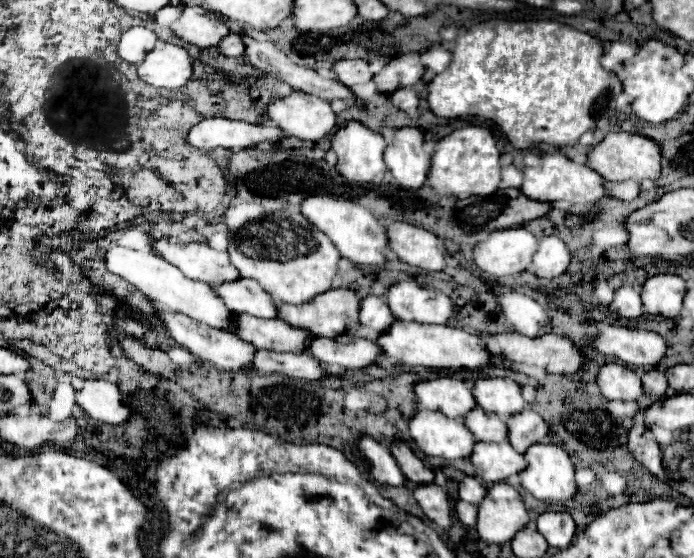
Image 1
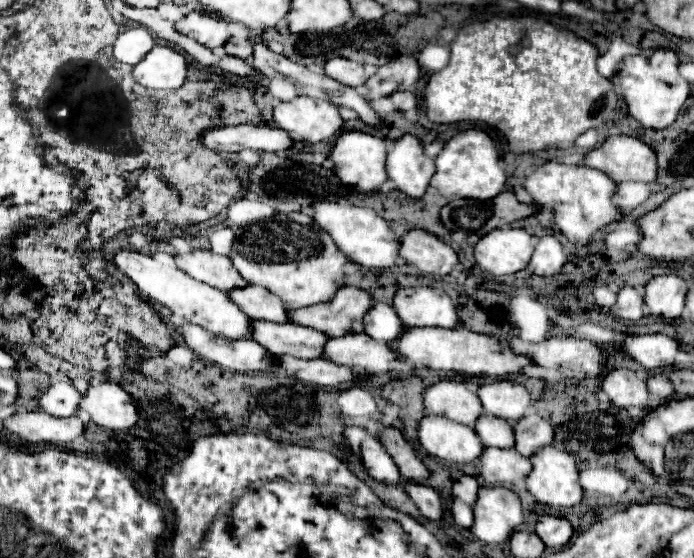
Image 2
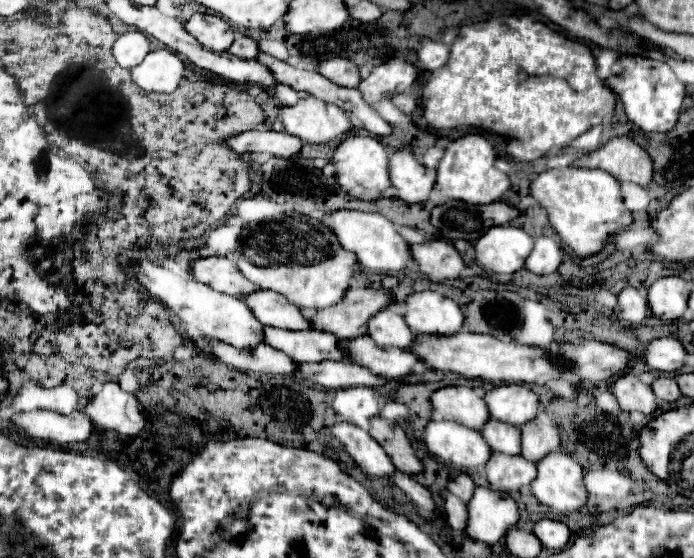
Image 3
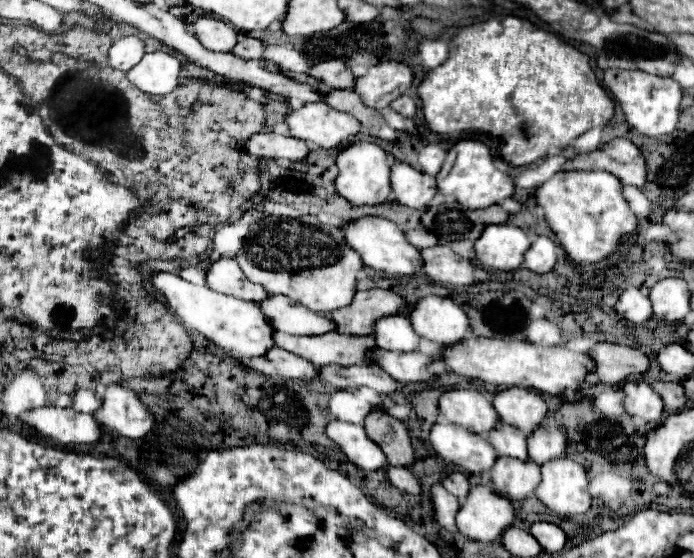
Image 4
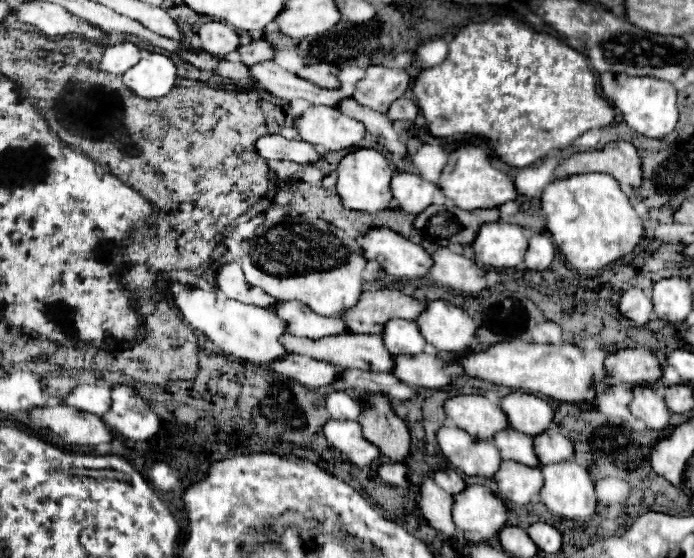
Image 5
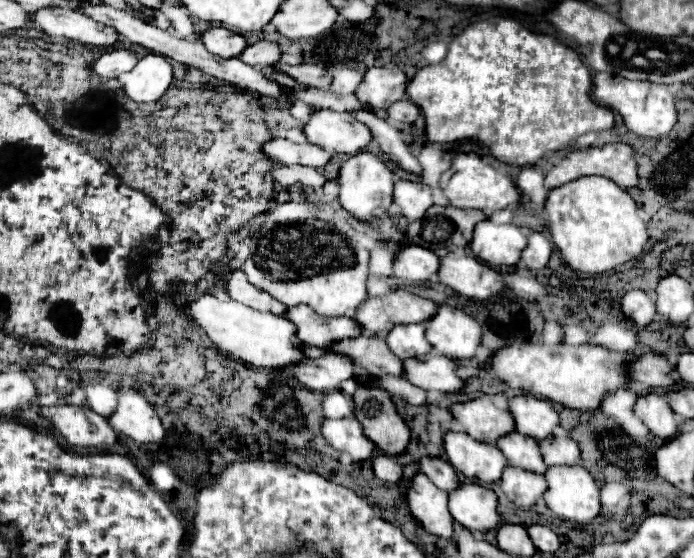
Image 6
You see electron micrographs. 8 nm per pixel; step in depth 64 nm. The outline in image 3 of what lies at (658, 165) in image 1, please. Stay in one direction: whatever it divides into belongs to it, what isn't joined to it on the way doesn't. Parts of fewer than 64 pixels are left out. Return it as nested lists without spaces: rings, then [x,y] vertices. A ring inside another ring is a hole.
[[[626,136],[608,140],[602,148],[584,154],[572,166],[598,168],[612,174],[618,182],[634,182],[640,186],[650,184],[654,172],[648,152]]]

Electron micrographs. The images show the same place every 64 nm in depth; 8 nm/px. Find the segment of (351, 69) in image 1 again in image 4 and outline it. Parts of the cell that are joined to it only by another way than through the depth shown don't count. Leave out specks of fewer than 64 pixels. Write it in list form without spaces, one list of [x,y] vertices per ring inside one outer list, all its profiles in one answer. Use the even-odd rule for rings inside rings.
[[[342,60],[320,62],[308,74],[320,78],[326,88],[342,88],[344,90],[344,88],[354,86],[354,76]]]

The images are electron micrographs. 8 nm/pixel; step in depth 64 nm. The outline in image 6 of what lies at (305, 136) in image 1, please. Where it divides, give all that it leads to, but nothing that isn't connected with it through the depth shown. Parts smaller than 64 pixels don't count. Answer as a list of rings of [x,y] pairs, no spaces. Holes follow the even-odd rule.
[[[318,108],[304,124],[304,136],[310,144],[330,154],[358,154],[372,138],[366,124],[360,124],[346,112]]]

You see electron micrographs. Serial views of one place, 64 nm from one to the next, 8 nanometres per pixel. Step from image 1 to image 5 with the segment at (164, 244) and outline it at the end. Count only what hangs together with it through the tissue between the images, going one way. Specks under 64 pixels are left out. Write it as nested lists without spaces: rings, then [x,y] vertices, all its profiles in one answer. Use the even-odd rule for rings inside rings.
[[[226,262],[216,270],[216,286],[228,298],[244,300],[246,304],[256,304],[260,308],[272,308],[276,300],[268,296],[262,288],[250,286],[238,262]]]

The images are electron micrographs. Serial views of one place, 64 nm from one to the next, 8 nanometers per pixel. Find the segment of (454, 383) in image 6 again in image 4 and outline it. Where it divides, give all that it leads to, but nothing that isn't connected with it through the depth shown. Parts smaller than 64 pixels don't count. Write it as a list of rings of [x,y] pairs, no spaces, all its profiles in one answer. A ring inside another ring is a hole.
[[[372,348],[370,356],[374,364],[390,374],[396,382],[430,382],[434,374],[426,372],[424,366],[428,366],[432,360],[420,352],[384,352],[384,348]]]

